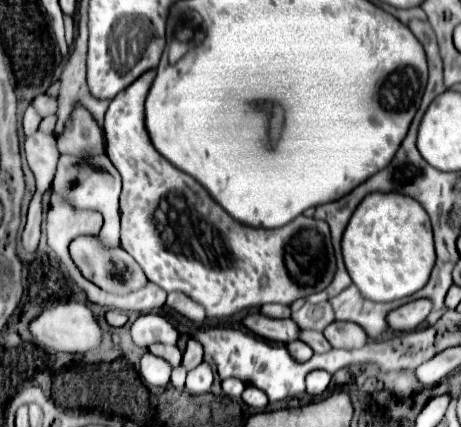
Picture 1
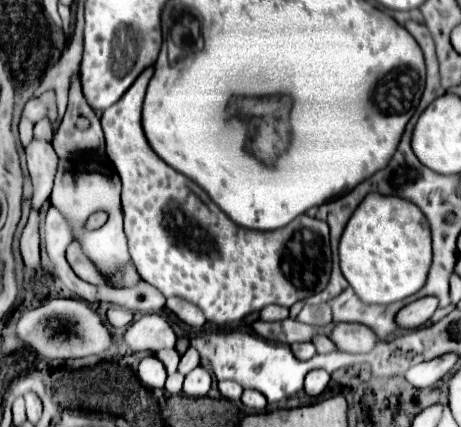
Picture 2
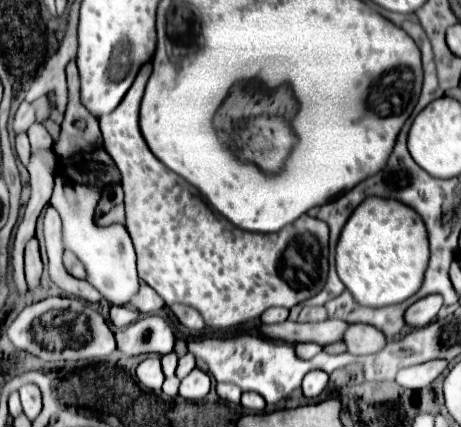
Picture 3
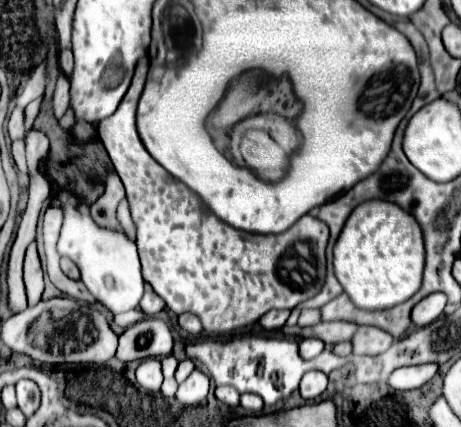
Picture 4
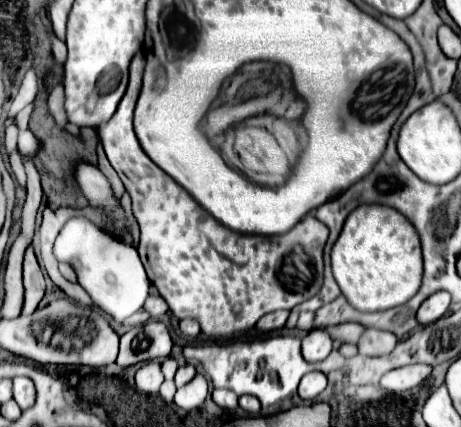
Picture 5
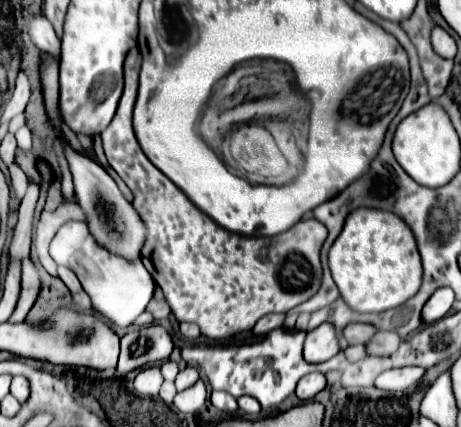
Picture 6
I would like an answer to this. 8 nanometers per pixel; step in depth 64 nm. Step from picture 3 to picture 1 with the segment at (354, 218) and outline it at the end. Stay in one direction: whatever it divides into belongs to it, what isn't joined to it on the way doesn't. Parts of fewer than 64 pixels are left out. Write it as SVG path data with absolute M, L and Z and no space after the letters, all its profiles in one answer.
M368 194L342 236L344 266L360 294L372 302L406 298L426 286L434 266L434 242L430 218L424 208L402 194Z

